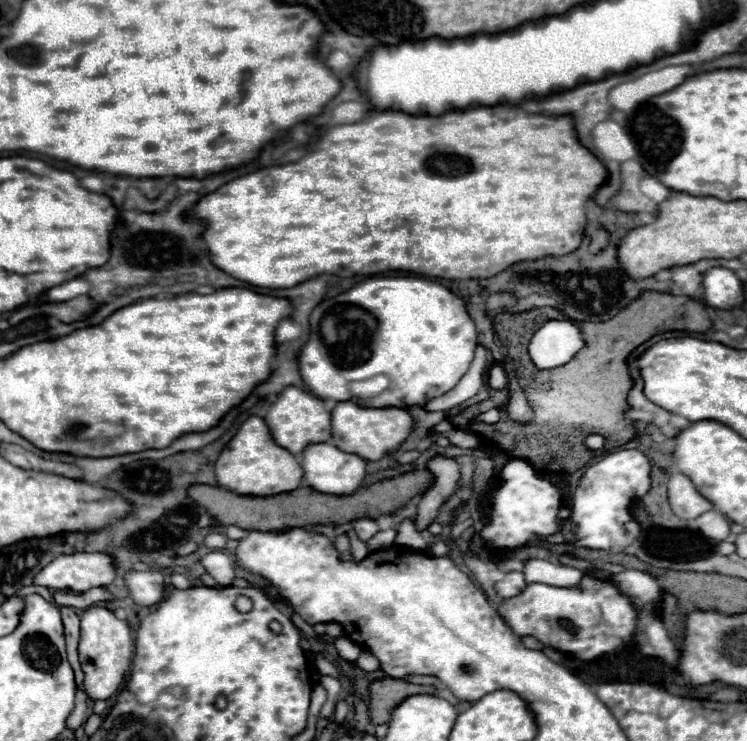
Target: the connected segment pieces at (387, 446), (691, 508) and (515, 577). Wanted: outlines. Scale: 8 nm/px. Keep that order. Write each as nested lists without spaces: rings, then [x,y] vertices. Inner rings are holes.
[[[338,402],[332,412],[332,444],[344,452],[362,456],[364,460],[380,460],[394,452],[410,434],[414,420],[402,408],[362,408],[354,402]]]
[[[672,474],[668,480],[668,500],[672,512],[680,518],[696,518],[714,508],[710,500],[706,500],[684,474]]]
[[[508,572],[506,578],[502,582],[498,582],[496,586],[496,592],[500,598],[512,598],[512,596],[518,596],[524,588],[526,588],[526,580],[524,580],[524,574],[522,572]]]

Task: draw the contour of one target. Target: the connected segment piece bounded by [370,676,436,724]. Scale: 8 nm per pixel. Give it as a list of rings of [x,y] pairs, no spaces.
[[[380,678],[370,684],[370,716],[374,724],[386,724],[392,718],[396,706],[414,694],[436,694],[436,686],[420,686],[396,678]]]

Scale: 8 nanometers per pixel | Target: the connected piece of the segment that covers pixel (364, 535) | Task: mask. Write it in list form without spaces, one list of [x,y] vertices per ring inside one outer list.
[[[362,518],[362,520],[354,522],[354,532],[358,534],[358,538],[362,542],[368,542],[378,532],[378,524],[374,520],[370,520],[370,518]]]

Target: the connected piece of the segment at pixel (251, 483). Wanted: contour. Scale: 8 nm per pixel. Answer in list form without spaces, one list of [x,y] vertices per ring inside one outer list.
[[[250,416],[238,430],[238,434],[228,442],[216,460],[218,484],[230,492],[246,496],[274,496],[282,492],[292,492],[302,486],[304,470],[300,468],[294,454],[280,448],[272,440],[272,432],[262,418]]]

